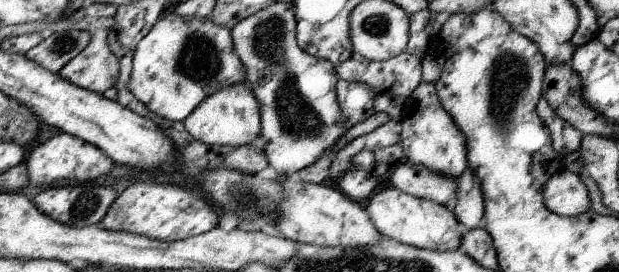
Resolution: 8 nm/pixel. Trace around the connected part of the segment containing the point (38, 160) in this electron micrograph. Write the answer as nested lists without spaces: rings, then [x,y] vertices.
[[[59,133],[51,137],[47,143],[41,143],[35,149],[31,149],[25,165],[27,165],[29,185],[43,187],[43,189],[51,187],[57,181],[75,181],[77,185],[87,183],[87,181],[93,183],[97,177],[109,175],[111,169],[115,167],[115,163],[101,149],[67,133]]]

